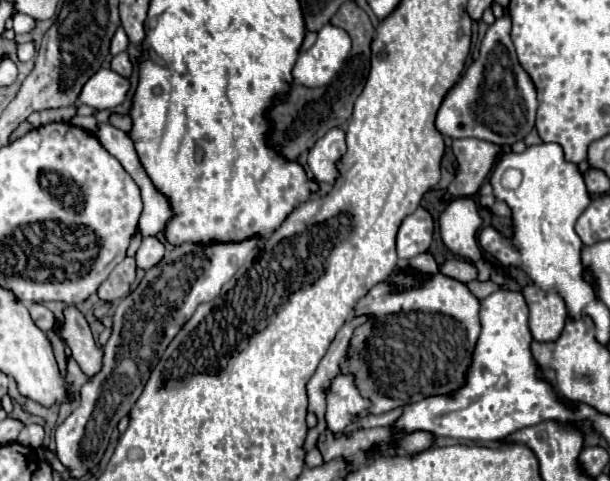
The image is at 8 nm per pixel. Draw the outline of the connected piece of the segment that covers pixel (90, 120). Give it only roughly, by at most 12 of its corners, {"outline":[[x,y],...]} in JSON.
{"outline":[[75,115],[69,123],[97,133],[95,117]]}

